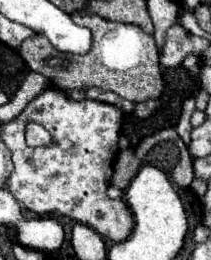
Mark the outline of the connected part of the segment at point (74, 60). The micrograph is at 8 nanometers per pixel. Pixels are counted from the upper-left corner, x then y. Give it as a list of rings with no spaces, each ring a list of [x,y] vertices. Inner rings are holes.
[[[72,16],[72,18],[76,24],[90,28],[94,36],[94,44],[90,52],[82,56],[68,56],[66,68],[50,68],[44,64],[44,58],[54,54],[54,46],[50,44],[50,40],[46,40],[46,36],[34,34],[30,36],[30,40],[24,40],[20,46],[20,56],[34,72],[46,76],[56,88],[62,88],[62,90],[100,88],[104,92],[114,92],[120,98],[132,100],[132,102],[146,102],[150,98],[160,98],[164,84],[154,36],[142,32],[136,24],[110,22],[100,16]],[[130,62],[148,62],[148,64],[136,64],[130,68]],[[150,62],[156,62],[156,64],[150,64]]]

